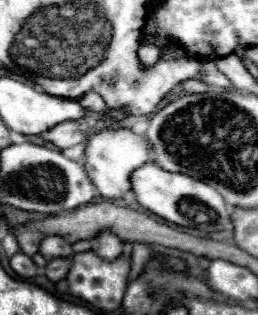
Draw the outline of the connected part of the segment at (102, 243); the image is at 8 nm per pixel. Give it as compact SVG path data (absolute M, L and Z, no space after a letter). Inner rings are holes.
M106 230L92 238L92 250L106 260L116 260L122 254L122 240L110 230Z

